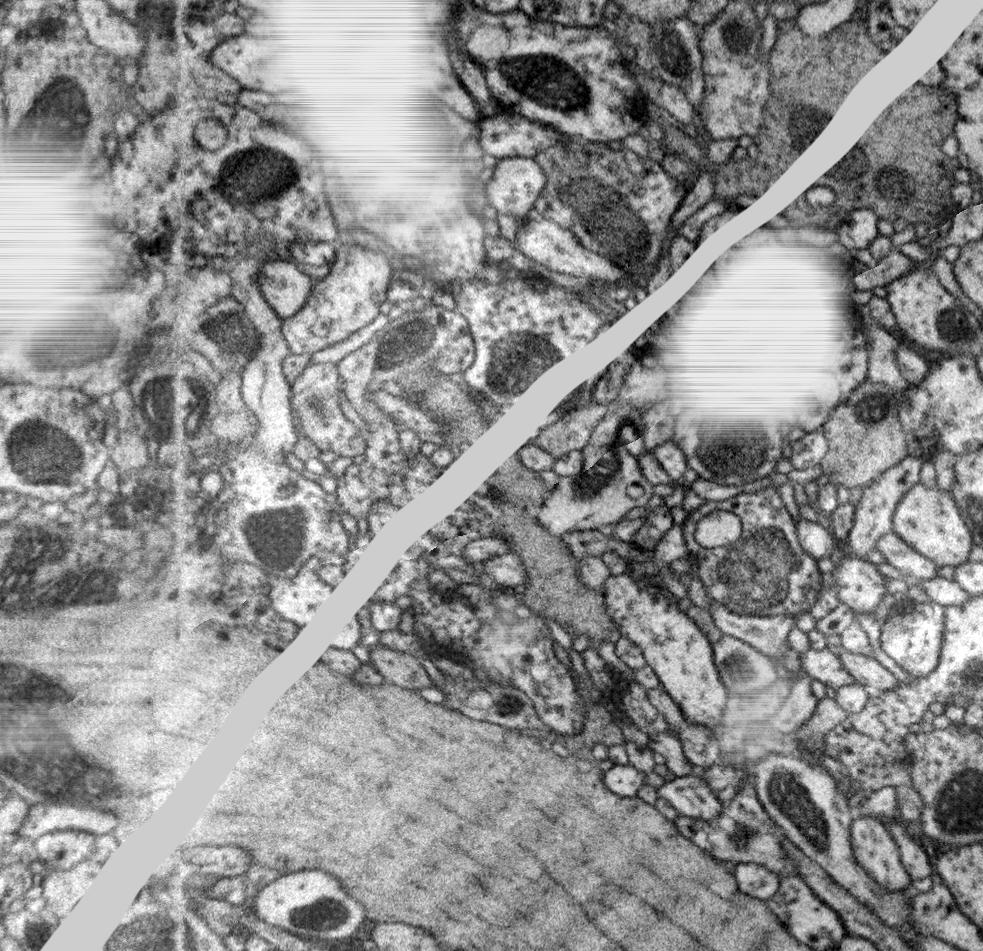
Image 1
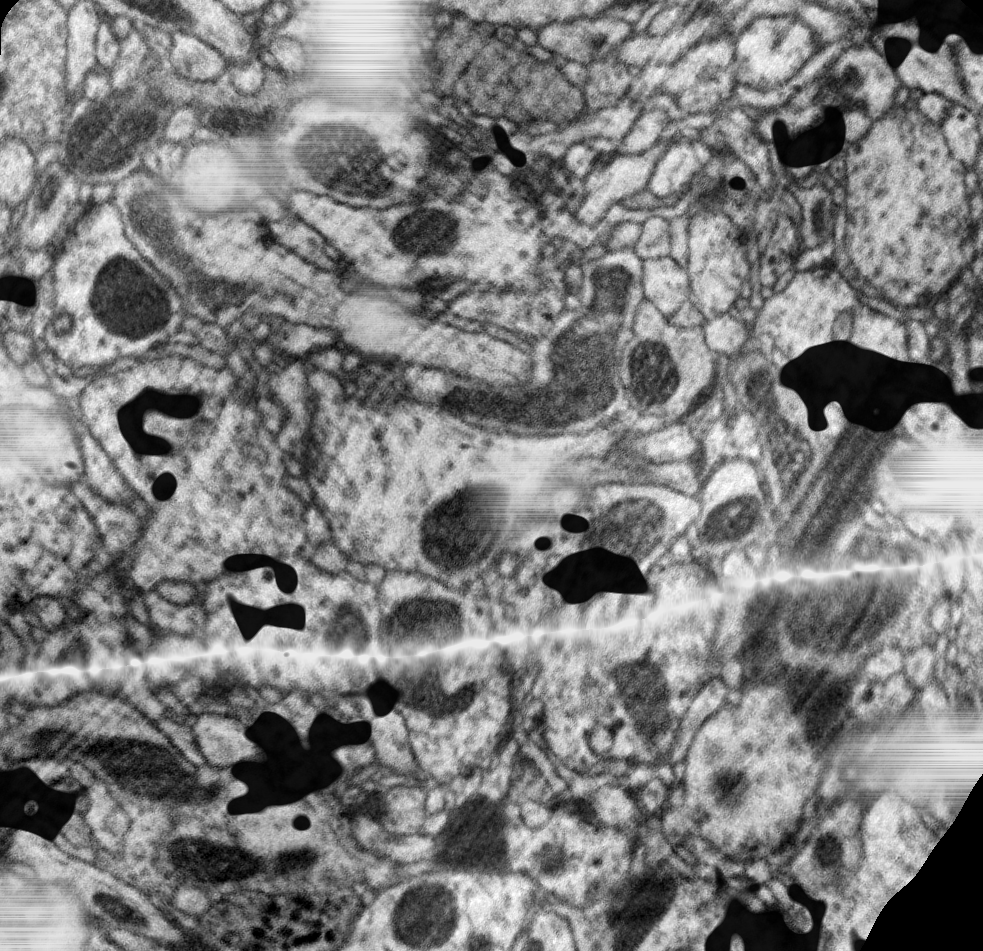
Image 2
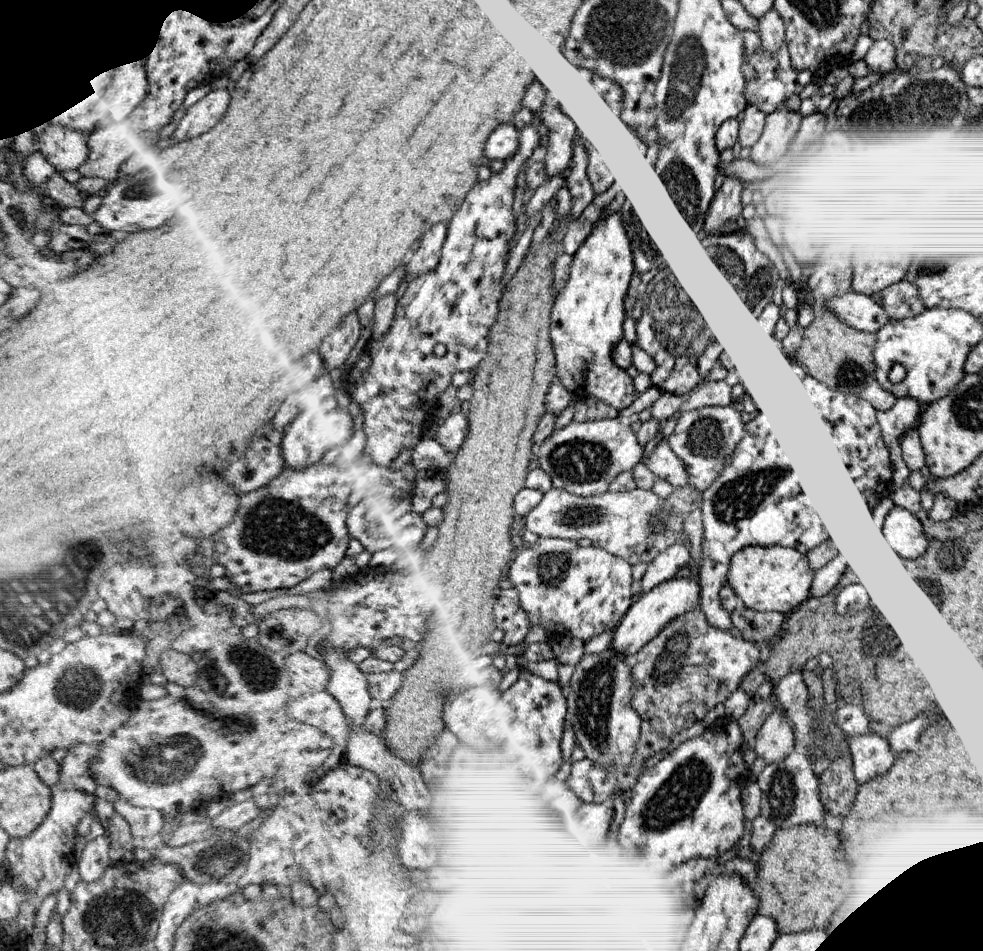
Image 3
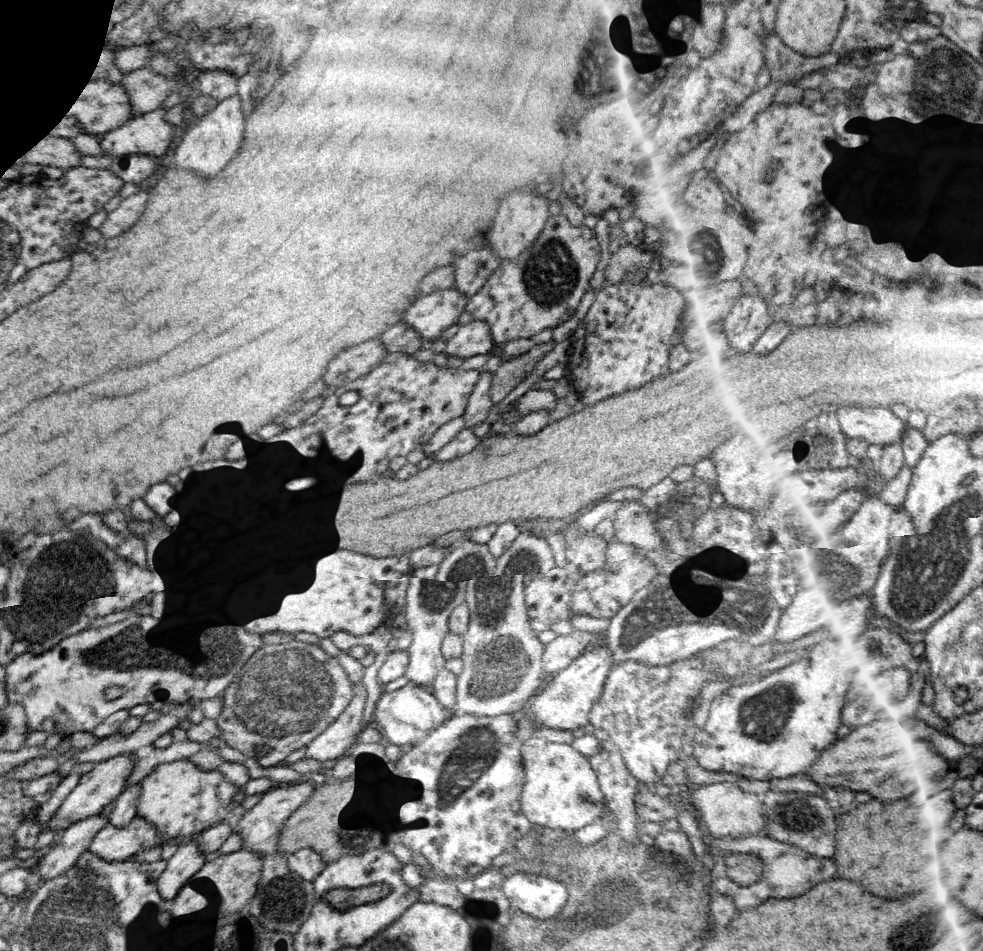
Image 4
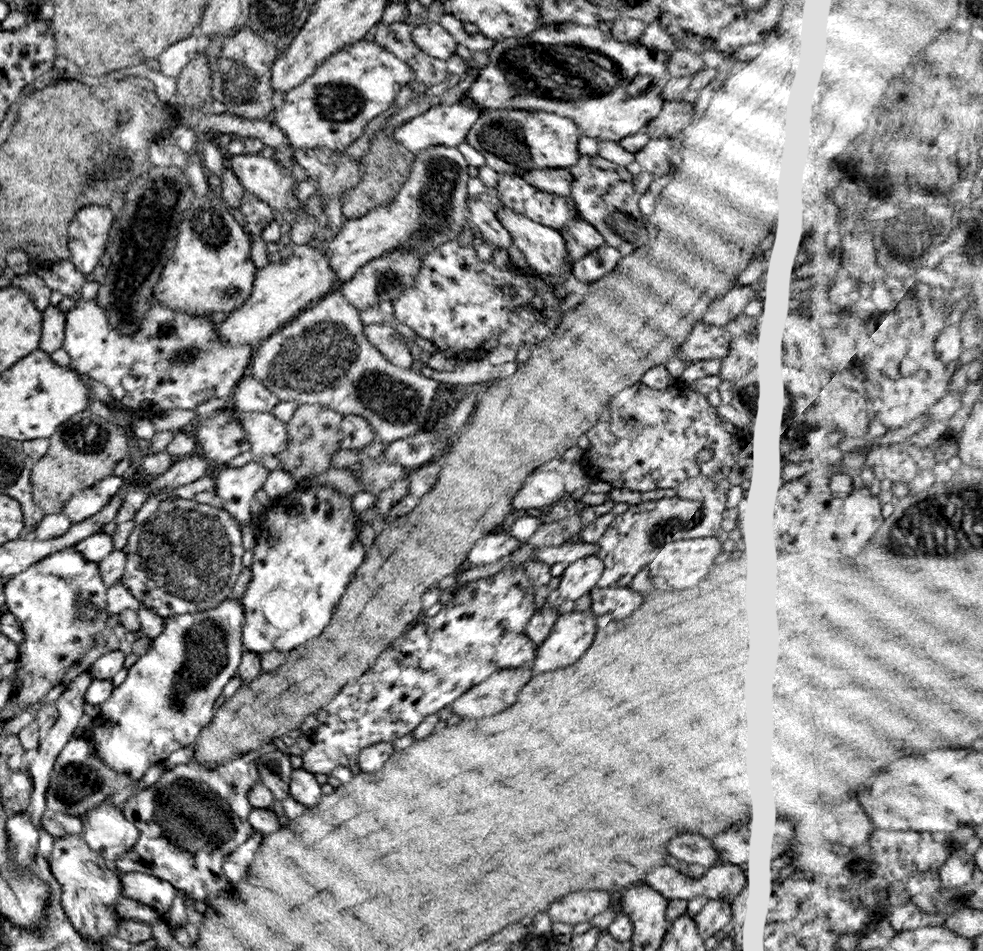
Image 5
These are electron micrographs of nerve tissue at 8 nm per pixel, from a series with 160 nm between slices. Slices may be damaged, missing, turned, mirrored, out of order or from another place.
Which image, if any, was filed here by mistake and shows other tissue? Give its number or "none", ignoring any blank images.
2

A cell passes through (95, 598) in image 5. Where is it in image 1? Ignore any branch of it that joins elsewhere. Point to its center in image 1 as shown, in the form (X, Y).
(858, 583)

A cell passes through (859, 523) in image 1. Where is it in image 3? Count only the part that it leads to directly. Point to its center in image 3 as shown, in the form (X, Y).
(861, 312)

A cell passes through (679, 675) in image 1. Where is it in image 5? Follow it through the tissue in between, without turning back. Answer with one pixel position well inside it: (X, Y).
(304, 552)

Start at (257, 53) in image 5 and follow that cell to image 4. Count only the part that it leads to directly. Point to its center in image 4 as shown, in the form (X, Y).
(721, 809)

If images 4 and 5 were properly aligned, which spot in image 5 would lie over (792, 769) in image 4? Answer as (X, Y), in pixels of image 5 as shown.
(316, 56)

